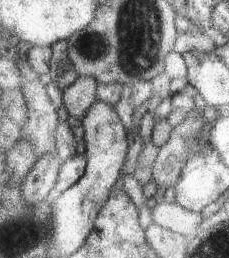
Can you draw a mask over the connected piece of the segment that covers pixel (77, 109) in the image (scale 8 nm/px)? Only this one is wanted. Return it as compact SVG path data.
M79 76L71 86L64 89L64 99L68 111L81 121L89 114L95 102L99 101L100 83L95 76Z

